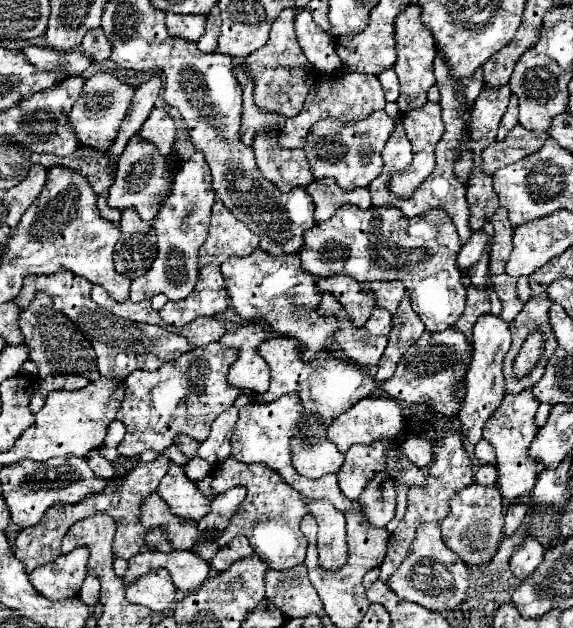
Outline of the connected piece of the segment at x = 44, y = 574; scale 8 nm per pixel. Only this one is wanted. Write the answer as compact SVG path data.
M76 548L70 554L62 554L58 560L38 566L30 574L30 584L50 600L72 598L80 592L80 586L86 578L88 564L86 548Z

